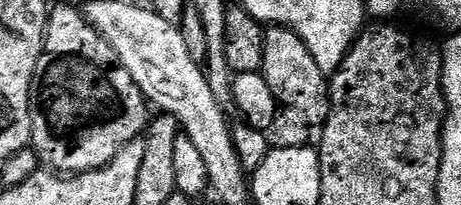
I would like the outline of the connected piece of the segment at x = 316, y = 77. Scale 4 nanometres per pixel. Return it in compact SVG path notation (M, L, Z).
M279 25L265 30L265 55L261 70L282 107L290 106L303 112L310 124L326 122L333 111L330 79L323 68L319 68L315 56L311 56L311 48L307 48L305 41L294 30Z

